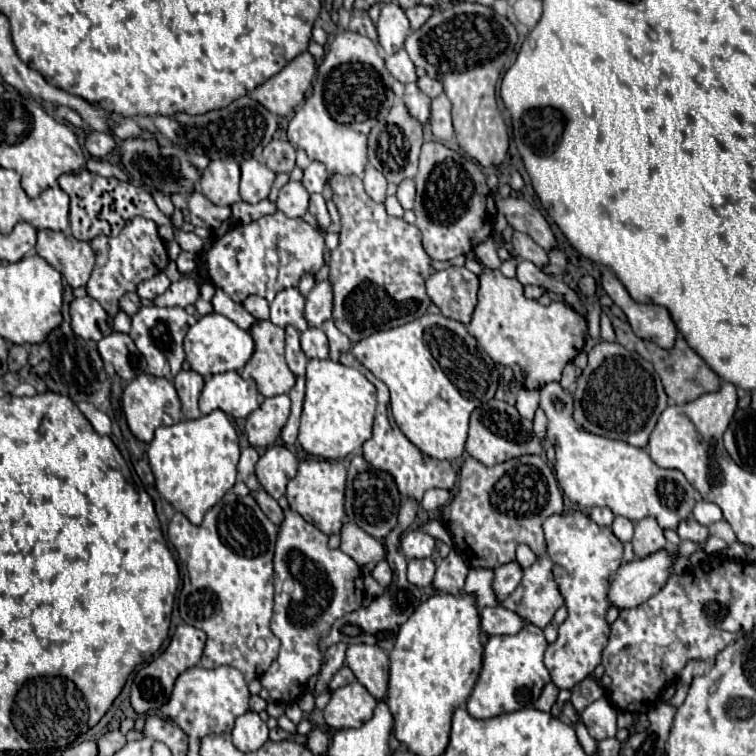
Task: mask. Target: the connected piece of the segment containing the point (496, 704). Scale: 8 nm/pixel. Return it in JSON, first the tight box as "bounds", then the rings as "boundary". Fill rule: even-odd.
{"bounds":[467,625,551,719],"boundary":[[[535,625],[523,627],[517,635],[493,635],[483,651],[483,669],[479,681],[467,699],[467,711],[475,719],[489,719],[501,713],[511,713],[523,707],[531,707],[541,695],[543,687],[551,681],[543,663],[547,641],[543,631]]]}

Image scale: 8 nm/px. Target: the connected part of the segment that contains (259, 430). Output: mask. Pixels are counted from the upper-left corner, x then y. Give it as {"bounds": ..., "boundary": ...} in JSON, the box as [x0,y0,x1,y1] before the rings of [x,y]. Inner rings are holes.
{"bounds":[245,395,291,449],"boundary":[[[275,395],[265,399],[259,409],[255,409],[245,423],[245,435],[249,443],[257,449],[267,449],[273,445],[287,423],[291,401],[287,395]]]}

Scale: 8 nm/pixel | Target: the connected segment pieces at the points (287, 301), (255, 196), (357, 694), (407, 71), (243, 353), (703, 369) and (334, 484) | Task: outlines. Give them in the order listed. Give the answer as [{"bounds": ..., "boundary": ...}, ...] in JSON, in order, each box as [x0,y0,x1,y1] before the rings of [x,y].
[{"bounds":[269,289,307,331],"boundary":[[[283,289],[269,303],[269,321],[279,327],[293,325],[299,331],[305,331],[307,321],[303,319],[303,305],[305,297],[299,293],[299,289]]]},{"bounds":[241,159,275,203],"boundary":[[[257,159],[241,163],[241,199],[247,203],[259,203],[267,199],[275,173]]]},{"bounds":[323,681,375,729],"boundary":[[[353,681],[333,691],[331,701],[323,709],[323,715],[327,725],[333,729],[361,727],[371,719],[375,705],[375,697],[359,681]]]},{"bounds":[385,49,417,83],"boundary":[[[405,49],[385,57],[385,67],[387,71],[401,83],[409,83],[409,81],[417,81],[417,75],[415,75],[415,65],[411,63],[409,55],[405,53]]]},{"bounds":[185,313,253,375],"boundary":[[[219,313],[199,317],[197,323],[191,325],[185,335],[185,359],[189,361],[191,369],[197,371],[199,375],[239,371],[245,367],[251,355],[253,355],[253,337]]]},{"bounds":[613,317,721,405],"boundary":[[[613,317],[613,327],[615,327],[615,333],[617,333],[617,343],[625,345],[625,349],[629,349],[629,351],[639,353],[641,357],[645,357],[645,361],[649,361],[649,363],[657,369],[657,373],[659,373],[659,377],[661,377],[661,381],[663,381],[663,387],[665,387],[665,393],[667,393],[671,405],[683,405],[685,401],[693,401],[693,399],[701,397],[703,393],[713,393],[713,391],[719,389],[719,385],[721,385],[719,377],[717,377],[717,375],[709,369],[709,365],[687,345],[687,341],[685,341],[681,335],[677,337],[677,341],[675,341],[673,347],[661,349],[661,347],[655,345],[653,341],[639,339],[639,337],[631,331],[629,323],[621,321],[619,317]]]},{"bounds":[287,459,347,535],"boundary":[[[307,459],[299,463],[297,475],[287,485],[287,501],[289,507],[299,513],[305,521],[313,523],[325,535],[337,535],[341,531],[341,517],[345,517],[343,509],[343,495],[345,495],[345,477],[347,469],[339,461],[321,461],[321,459]]]}]

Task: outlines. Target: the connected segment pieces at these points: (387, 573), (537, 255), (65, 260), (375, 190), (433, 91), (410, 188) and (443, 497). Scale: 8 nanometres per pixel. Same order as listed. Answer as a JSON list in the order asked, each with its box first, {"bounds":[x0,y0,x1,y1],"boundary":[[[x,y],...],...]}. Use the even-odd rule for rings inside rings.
[{"bounds":[373,561,391,587],"boundary":[[[379,561],[377,567],[373,569],[373,579],[381,585],[381,587],[387,587],[391,583],[391,569],[387,565],[387,561]]]},{"bounds":[513,231,549,267],"boundary":[[[519,231],[513,233],[513,251],[515,251],[515,255],[519,255],[521,259],[533,261],[537,267],[549,265],[547,253],[545,253],[527,233],[519,233]]]},{"bounds":[35,229,95,289],"boundary":[[[41,229],[37,233],[35,249],[63,275],[73,289],[89,281],[95,265],[95,253],[87,241],[77,241],[73,235],[63,231]]]},{"bounds":[363,165,387,201],"boundary":[[[371,165],[365,167],[365,175],[363,175],[363,183],[365,183],[365,191],[373,201],[385,201],[385,191],[387,191],[387,179],[373,169]]]},{"bounds":[417,77,443,99],"boundary":[[[421,77],[421,79],[417,81],[417,85],[419,85],[419,89],[421,89],[427,97],[431,97],[431,99],[435,99],[437,95],[441,95],[441,93],[443,93],[443,85],[441,85],[437,79]]]},{"bounds":[397,179,415,209],"boundary":[[[405,179],[399,183],[397,199],[403,205],[403,209],[413,209],[413,201],[415,201],[415,181],[413,179]]]},{"bounds":[421,489,449,513],"boundary":[[[431,489],[431,491],[425,493],[425,499],[421,501],[421,507],[431,513],[431,511],[443,509],[447,501],[449,501],[449,499],[447,499],[447,491],[435,491],[435,489]]]}]

